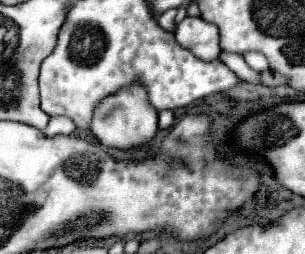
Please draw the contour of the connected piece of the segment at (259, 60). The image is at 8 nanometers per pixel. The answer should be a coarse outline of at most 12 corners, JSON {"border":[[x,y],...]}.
{"border":[[250,51],[244,57],[244,61],[254,71],[268,69],[268,61],[264,55]]}

